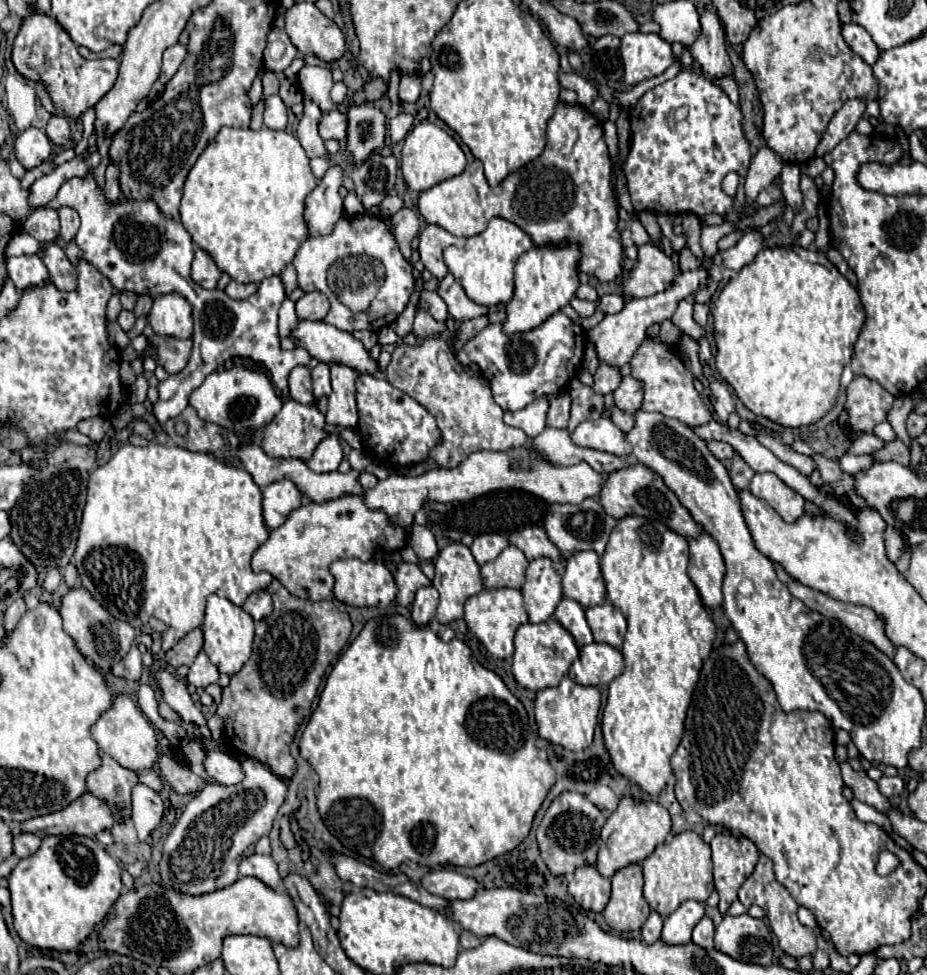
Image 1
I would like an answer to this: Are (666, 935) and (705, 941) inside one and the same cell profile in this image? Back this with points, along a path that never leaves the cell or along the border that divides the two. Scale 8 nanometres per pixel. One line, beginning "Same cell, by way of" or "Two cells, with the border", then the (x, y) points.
Two cells, with the border (692, 941), (693, 928), (695, 928), (695, 926), (699, 923), (699, 920), (701, 920), (701, 918), (705, 915)

